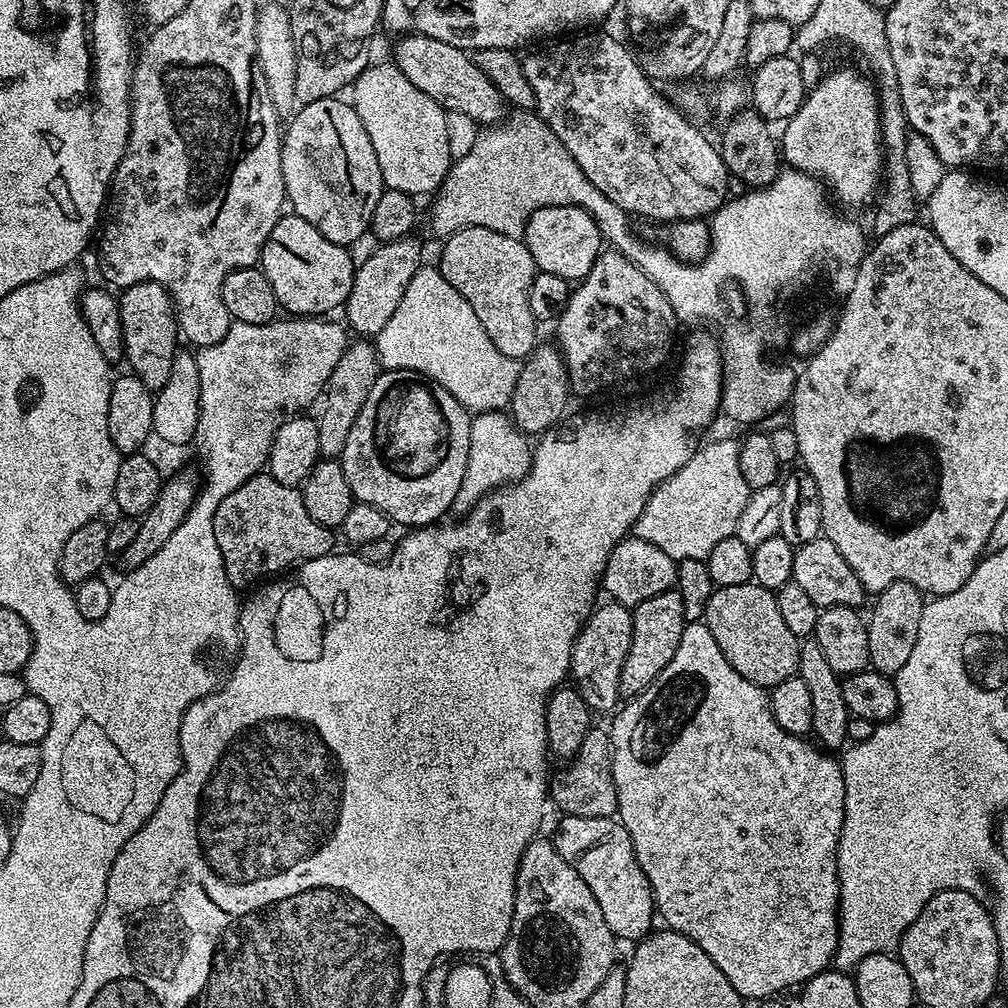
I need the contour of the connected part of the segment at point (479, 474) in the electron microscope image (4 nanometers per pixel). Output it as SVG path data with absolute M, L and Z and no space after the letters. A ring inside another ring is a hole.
M507 411L475 413L472 416L472 425L470 426L470 454L466 462L466 474L456 495L455 511L458 510L457 513L466 514L493 488L502 488L506 484L523 480L528 475L532 465L532 453L534 451L533 445L531 443L528 445L528 440L529 437L517 428L516 423L512 421L512 417Z

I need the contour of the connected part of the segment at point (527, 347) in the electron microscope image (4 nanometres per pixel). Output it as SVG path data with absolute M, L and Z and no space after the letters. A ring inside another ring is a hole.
M470 226L447 237L443 244L438 267L446 282L470 302L490 342L494 342L506 358L523 361L538 343L538 322L534 314L530 314L530 286L538 269L523 239L498 234L482 226Z

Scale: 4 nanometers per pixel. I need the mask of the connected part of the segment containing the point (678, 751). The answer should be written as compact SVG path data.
M702 622L685 623L682 642L678 642L674 658L666 662L666 670L658 674L656 681L645 692L631 697L625 704L628 705L615 713L616 721L610 727L614 786L618 790L616 811L620 823L630 834L638 866L642 866L652 887L659 919L664 919L671 931L680 932L694 941L710 957L714 966L726 974L726 982L730 982L730 986L734 986L734 990L738 990L738 994L748 1002L761 1002L782 994L778 992L784 992L787 988L803 986L810 978L825 971L833 963L840 937L840 879L836 851L844 825L846 802L846 782L841 761L821 750L811 739L808 741L804 736L782 730L772 713L769 693L742 678L742 674L738 674L738 670L726 662L726 654L718 650L714 634L710 634Z

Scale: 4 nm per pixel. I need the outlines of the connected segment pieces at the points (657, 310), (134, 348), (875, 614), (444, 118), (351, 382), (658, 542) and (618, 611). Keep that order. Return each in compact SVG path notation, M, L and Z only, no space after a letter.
M615 250L597 256L584 279L573 287L572 297L554 324L554 340L568 366L571 391L592 396L619 380L662 367L672 352L676 323L672 303L638 266Z
M143 280L119 293L122 314L122 338L124 339L124 360L129 364L131 375L136 376L142 386L159 392L170 378L170 366L178 351L178 325L172 302L172 295L153 280Z
M899 580L875 597L876 605L872 608L872 617L867 617L868 637L870 638L871 671L881 672L883 676L895 677L902 666L910 659L914 651L914 642L918 642L918 621L926 603L925 593L920 592L910 582Z
M395 62L375 64L365 68L355 84L351 85L350 103L370 136L370 143L377 154L378 166L381 167L384 187L404 191L413 198L420 198L423 192L435 193L444 183L444 178L454 163L452 148L448 145L449 113L441 108L438 102L434 102L430 94L422 94L422 90L418 90L418 86L414 86L414 82L410 82L406 74L402 74Z
M360 338L357 341L357 344L356 341L349 343L342 358L338 358L338 366L334 366L334 374L330 374L326 385L326 395L323 397L324 413L318 416L318 446L321 457L324 458L338 458L344 453L346 438L350 438L350 426L354 426L354 418L358 418L366 402L366 394L370 394L370 386L374 386L382 371L375 347L367 339Z
M736 440L705 443L669 480L652 491L642 514L634 525L634 534L646 542L654 542L658 550L666 550L670 558L707 561L710 550L722 538L736 535L738 518L746 510L750 489L738 466L740 445Z
M607 603L593 608L592 615L585 620L584 627L574 642L570 669L571 679L576 679L574 684L581 698L596 714L608 711L611 713L617 707L616 700L621 699L622 666L626 666L626 654L630 654L630 642L634 634L632 609L625 604Z

